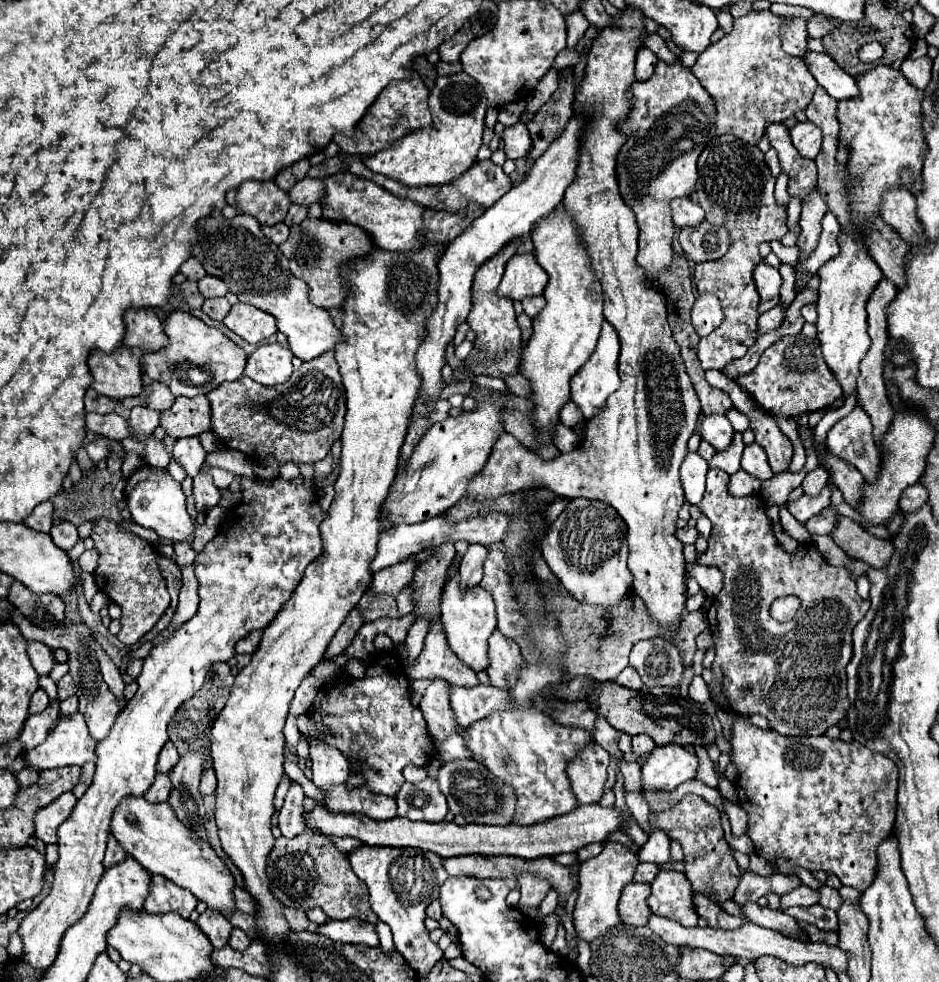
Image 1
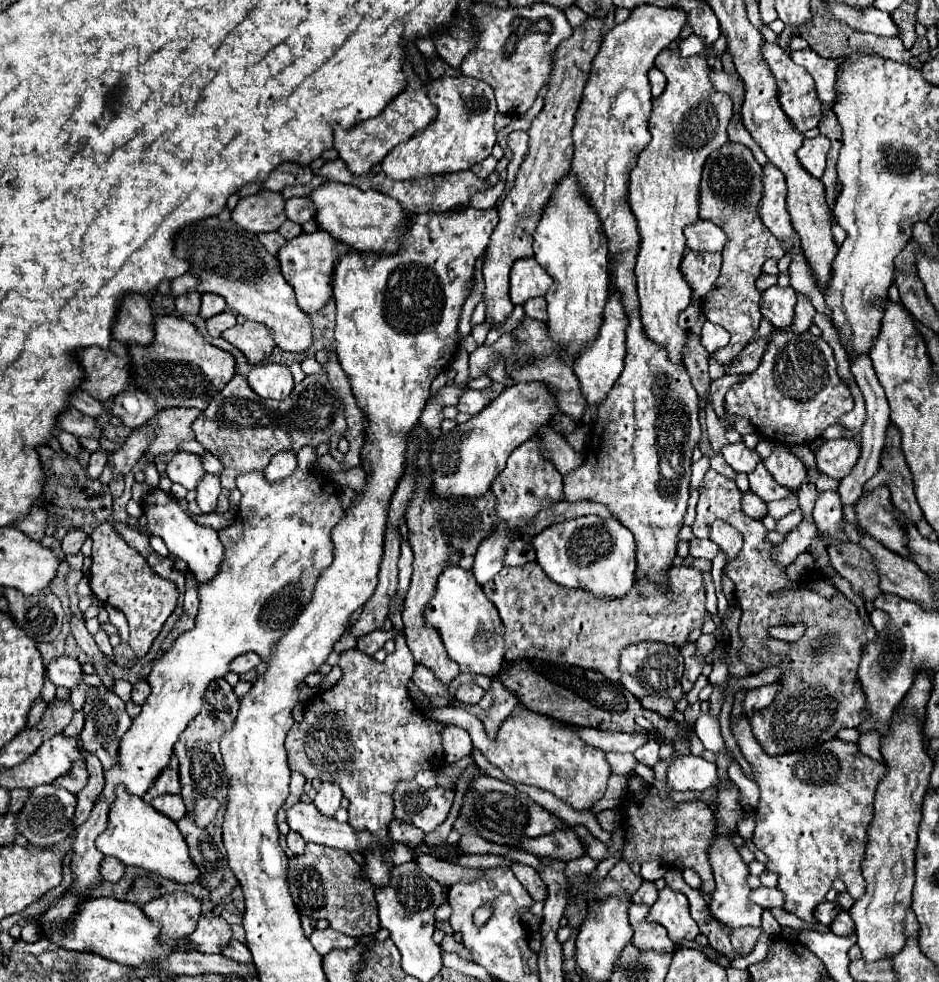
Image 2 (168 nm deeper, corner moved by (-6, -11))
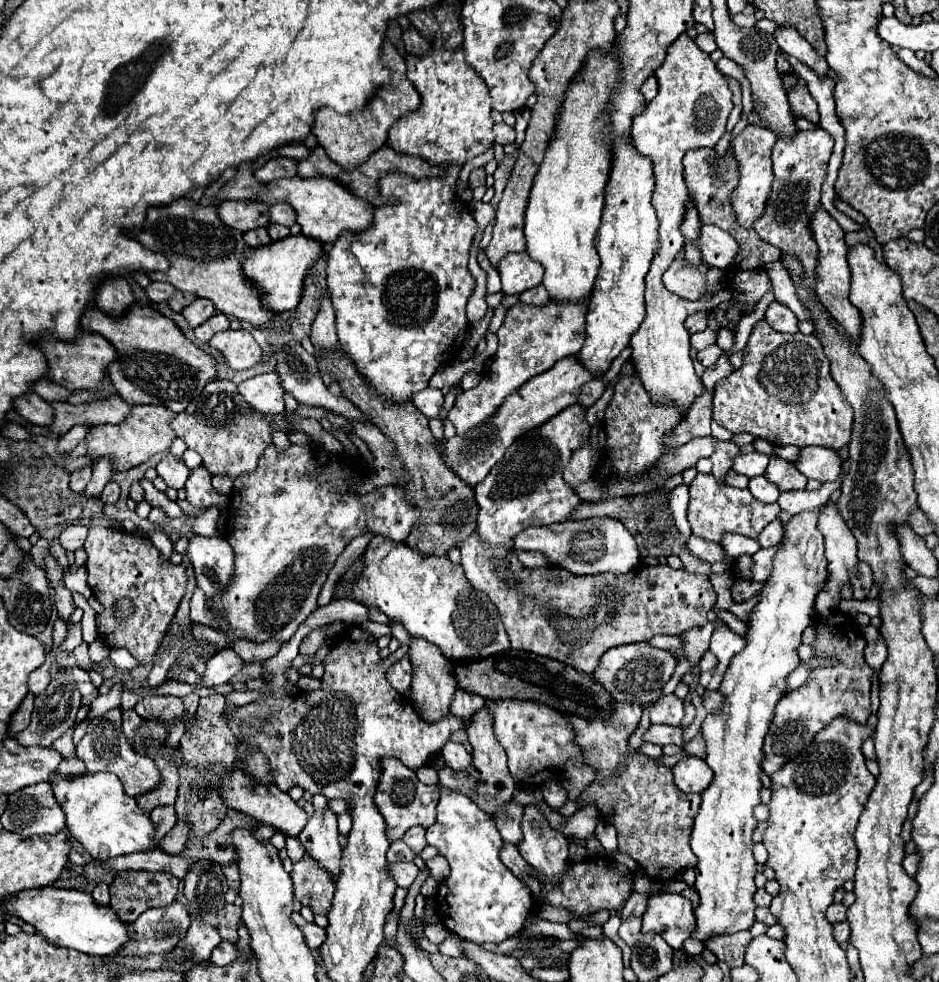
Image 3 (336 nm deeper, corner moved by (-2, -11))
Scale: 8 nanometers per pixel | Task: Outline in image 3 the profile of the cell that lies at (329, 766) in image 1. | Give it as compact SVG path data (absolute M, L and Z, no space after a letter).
M329 807L323 811L315 811L303 833L299 833L299 839L305 845L305 849L315 859L319 859L319 863L325 865L335 879L339 879L339 859L341 859L341 847L337 835L339 835L337 815Z

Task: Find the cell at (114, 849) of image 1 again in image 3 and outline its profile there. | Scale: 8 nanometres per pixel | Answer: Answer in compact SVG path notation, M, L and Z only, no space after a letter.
M99 881L97 885L95 885L95 889L93 889L93 899L97 901L97 903L101 903L101 905L107 905L109 903L109 887L107 887L107 883L103 883L103 881Z

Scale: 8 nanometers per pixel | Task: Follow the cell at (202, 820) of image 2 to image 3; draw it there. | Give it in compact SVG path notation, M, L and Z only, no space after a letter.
M179 819L177 823L175 823L175 827L171 829L171 833L167 833L163 839L161 839L161 851L165 851L165 853L169 853L169 855L177 855L183 847L185 847L185 843L187 843L187 839L189 839L189 835L191 835L191 823L189 821L183 821L183 819Z

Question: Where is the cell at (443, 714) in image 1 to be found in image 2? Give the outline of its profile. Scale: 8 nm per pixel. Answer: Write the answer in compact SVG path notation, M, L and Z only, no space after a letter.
M447 725L443 731L443 747L445 747L445 761L457 763L459 759L471 755L473 743L471 737L467 737L467 731L455 725Z

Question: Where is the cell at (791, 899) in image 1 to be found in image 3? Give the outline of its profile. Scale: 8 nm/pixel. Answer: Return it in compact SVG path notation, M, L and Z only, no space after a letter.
M831 903L829 905L829 909L827 909L827 921L829 923L839 923L839 921L845 921L845 905L841 905L841 903Z

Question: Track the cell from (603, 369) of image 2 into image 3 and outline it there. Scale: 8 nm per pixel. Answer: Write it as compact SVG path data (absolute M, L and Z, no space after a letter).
M621 137L615 143L615 159L605 187L605 207L601 227L595 239L601 269L595 281L593 295L589 299L589 311L585 321L585 343L577 353L579 363L595 377L601 377L613 363L615 357L629 345L631 335L639 329L645 317L645 275L649 263L657 251L657 217L651 207L653 193L651 161L641 157L631 145L631 137Z

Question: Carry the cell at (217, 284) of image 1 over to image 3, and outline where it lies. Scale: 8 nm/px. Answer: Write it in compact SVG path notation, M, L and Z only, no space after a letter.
M195 299L187 309L181 311L183 317L187 319L187 323L191 327L197 327L201 323L205 323L209 317L215 315L215 305L211 305L211 301L207 299Z

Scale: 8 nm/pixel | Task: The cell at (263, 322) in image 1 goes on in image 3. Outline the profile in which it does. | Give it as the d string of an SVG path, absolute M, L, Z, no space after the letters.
M227 329L215 333L209 341L211 347L219 349L225 355L225 361L231 369L249 369L261 361L261 347L253 339L253 335L245 329Z

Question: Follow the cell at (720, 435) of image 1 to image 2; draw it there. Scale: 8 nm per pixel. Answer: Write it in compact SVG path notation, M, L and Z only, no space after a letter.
M743 441L725 445L723 451L721 451L721 455L725 457L727 465L731 465L737 473L747 473L747 475L749 475L749 473L757 467L757 463L761 461L759 453L753 451L753 449L747 449L747 447L743 445Z

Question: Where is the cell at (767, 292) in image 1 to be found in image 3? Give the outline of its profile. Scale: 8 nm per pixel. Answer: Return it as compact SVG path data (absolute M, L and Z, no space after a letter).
M773 301L767 311L765 311L765 321L775 329L775 331L781 331L781 333L797 333L799 327L797 327L797 317L795 313L785 307L783 303L779 301Z

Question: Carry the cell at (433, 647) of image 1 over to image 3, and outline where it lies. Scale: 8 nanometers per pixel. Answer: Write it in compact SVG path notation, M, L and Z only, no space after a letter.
M457 689L455 695L453 695L453 701L451 701L451 713L461 717L463 721L467 721L477 709L481 709L485 705L485 699L479 697L477 693L469 693L465 689Z

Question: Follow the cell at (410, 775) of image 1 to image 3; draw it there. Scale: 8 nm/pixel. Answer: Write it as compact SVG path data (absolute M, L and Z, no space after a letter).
M421 767L419 771L417 771L417 777L419 777L419 781L421 783L425 783L425 785L437 785L439 783L439 779L437 779L437 771L433 769L433 767Z

